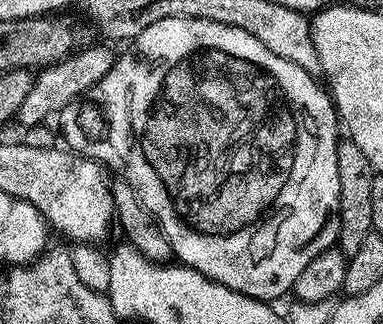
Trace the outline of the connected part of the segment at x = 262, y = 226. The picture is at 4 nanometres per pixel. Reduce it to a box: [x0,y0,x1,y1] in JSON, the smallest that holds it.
[61,17,341,301]

